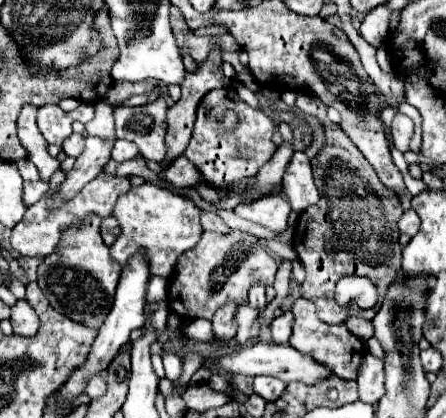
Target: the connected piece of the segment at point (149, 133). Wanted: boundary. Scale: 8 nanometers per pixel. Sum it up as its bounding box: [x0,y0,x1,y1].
[115,99,165,163]

